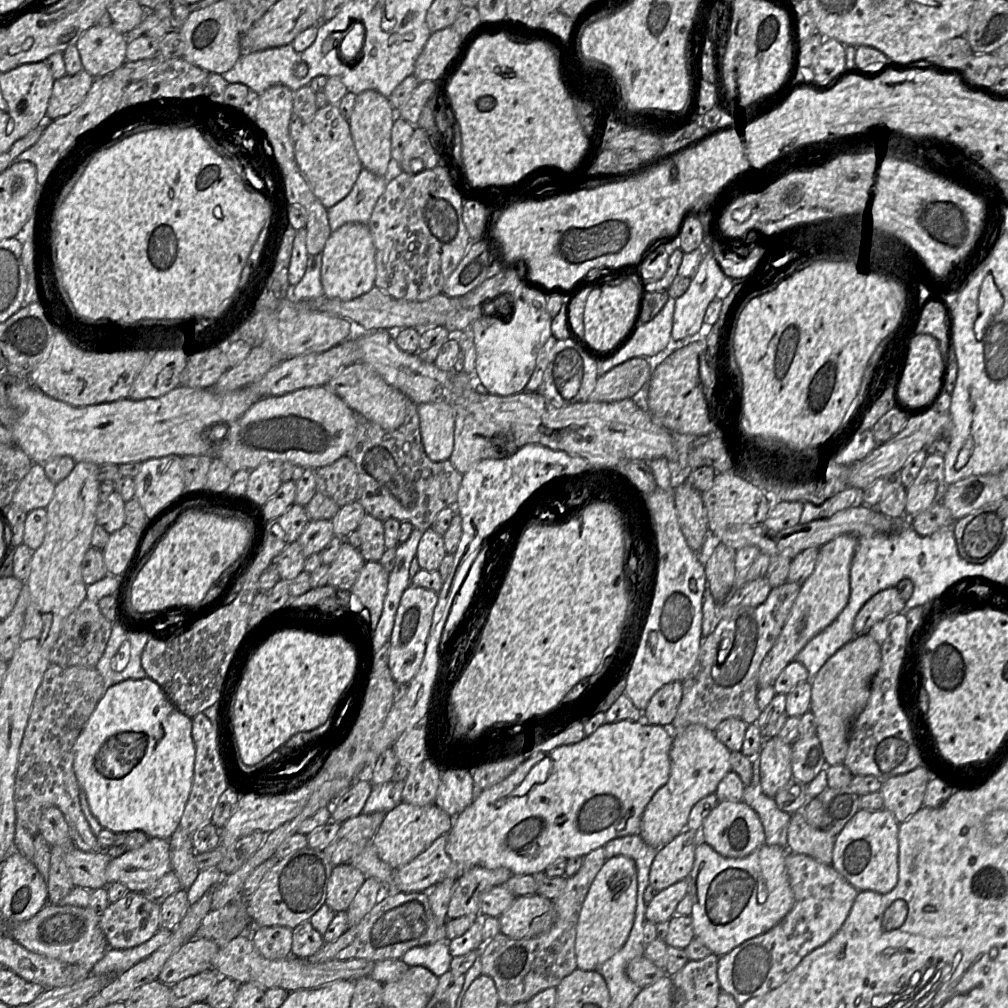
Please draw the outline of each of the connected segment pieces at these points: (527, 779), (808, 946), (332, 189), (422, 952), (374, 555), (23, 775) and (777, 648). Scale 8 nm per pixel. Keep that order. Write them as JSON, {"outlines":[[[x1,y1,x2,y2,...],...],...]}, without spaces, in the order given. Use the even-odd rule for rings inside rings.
{"outlines":[[[637,721,603,724,578,743,539,753,521,764,502,782,478,792,473,803,454,817,453,826,447,834,446,852,452,860,452,867,448,870,448,876,428,891,435,917,446,925,447,910,456,881,472,867,507,868,512,875,533,875,544,872,547,866,558,859,584,857,604,847,610,840,639,834,645,807,669,779,672,742,673,732,667,727]],[[789,851,785,864,794,895,791,910,769,931,719,957,720,989,731,994,739,1006,780,986,807,954,827,943,844,924,858,894,832,865]],[[329,103,317,110,312,121,304,124,299,138,294,142,294,149,299,170,308,181,314,195,327,209,348,195,363,169,352,139,349,121,341,115,337,105]],[[449,940,438,941,434,944,419,946,409,949,402,960,408,966,422,966,433,973,441,976,450,970,450,963,453,958,449,952]],[[366,514,357,528,360,536,359,552,365,562,379,562,386,548,383,522]],[[51,664,43,675,34,698,32,710,19,749,14,782,14,806,16,823,20,823,31,835,36,835,41,812,44,808,56,806,64,815,74,846,82,852,104,851,91,831,80,805,80,787,73,769,74,744,94,711,98,701,107,689,96,668,82,666,61,667]],[[843,534,819,548,813,573,801,586,778,640,761,663,758,673,759,688,773,685,803,647,829,626,845,608,850,597,850,567,858,541,856,534]]]}

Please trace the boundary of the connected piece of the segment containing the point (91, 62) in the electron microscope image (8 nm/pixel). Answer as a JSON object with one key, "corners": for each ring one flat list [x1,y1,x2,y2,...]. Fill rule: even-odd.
{"corners":[[99,23,86,30,76,43,83,69,94,78,111,74,126,61,126,36]]}

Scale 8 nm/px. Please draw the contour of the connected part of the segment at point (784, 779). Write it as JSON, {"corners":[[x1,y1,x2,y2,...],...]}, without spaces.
{"corners":[[778,736,763,741,760,750,759,775,763,793,774,798,778,790,783,787,791,778,791,743,783,742]]}

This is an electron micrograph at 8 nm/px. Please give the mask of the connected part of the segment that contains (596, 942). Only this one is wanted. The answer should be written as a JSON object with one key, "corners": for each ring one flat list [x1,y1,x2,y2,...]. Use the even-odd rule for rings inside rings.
{"corners":[[625,856,607,859,594,878,579,914,575,953,577,968,597,970,625,944,635,919,637,904,637,870,635,862]]}

